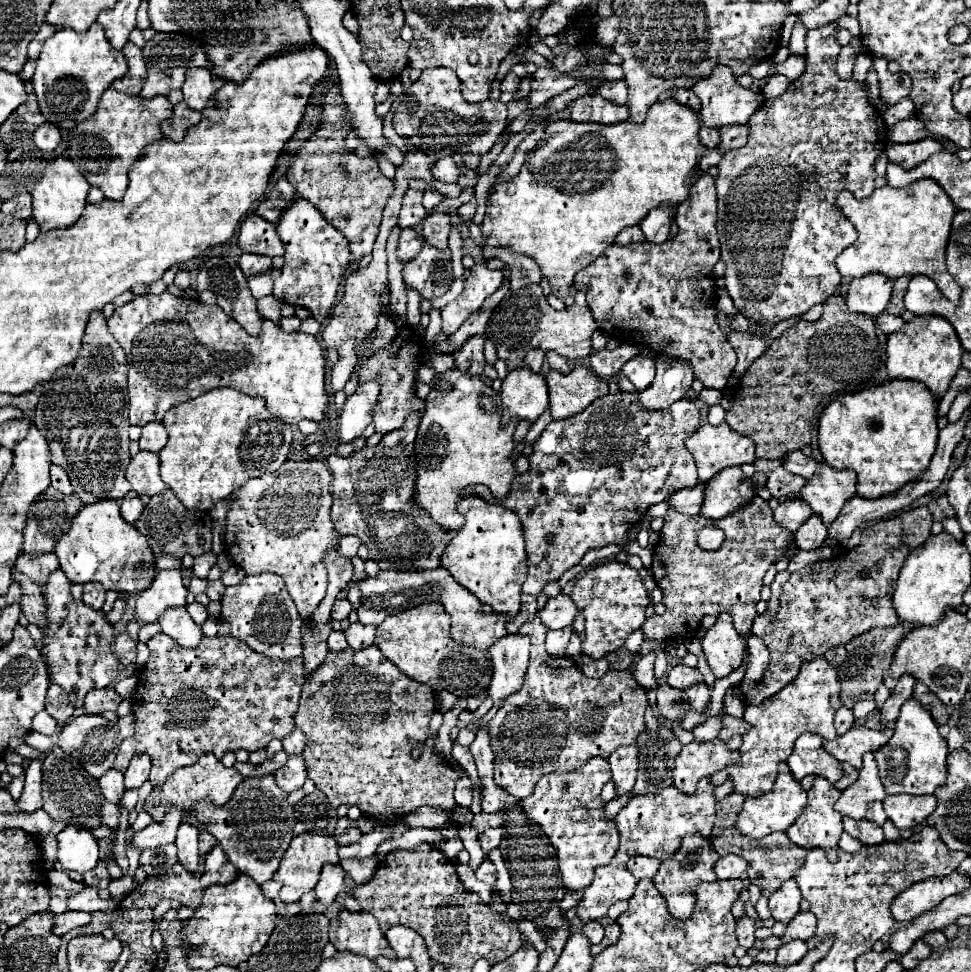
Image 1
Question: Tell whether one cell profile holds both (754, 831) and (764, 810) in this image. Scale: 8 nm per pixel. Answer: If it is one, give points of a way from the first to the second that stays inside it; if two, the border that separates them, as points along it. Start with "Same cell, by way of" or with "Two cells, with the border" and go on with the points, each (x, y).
Same cell, by way of (756, 832)

